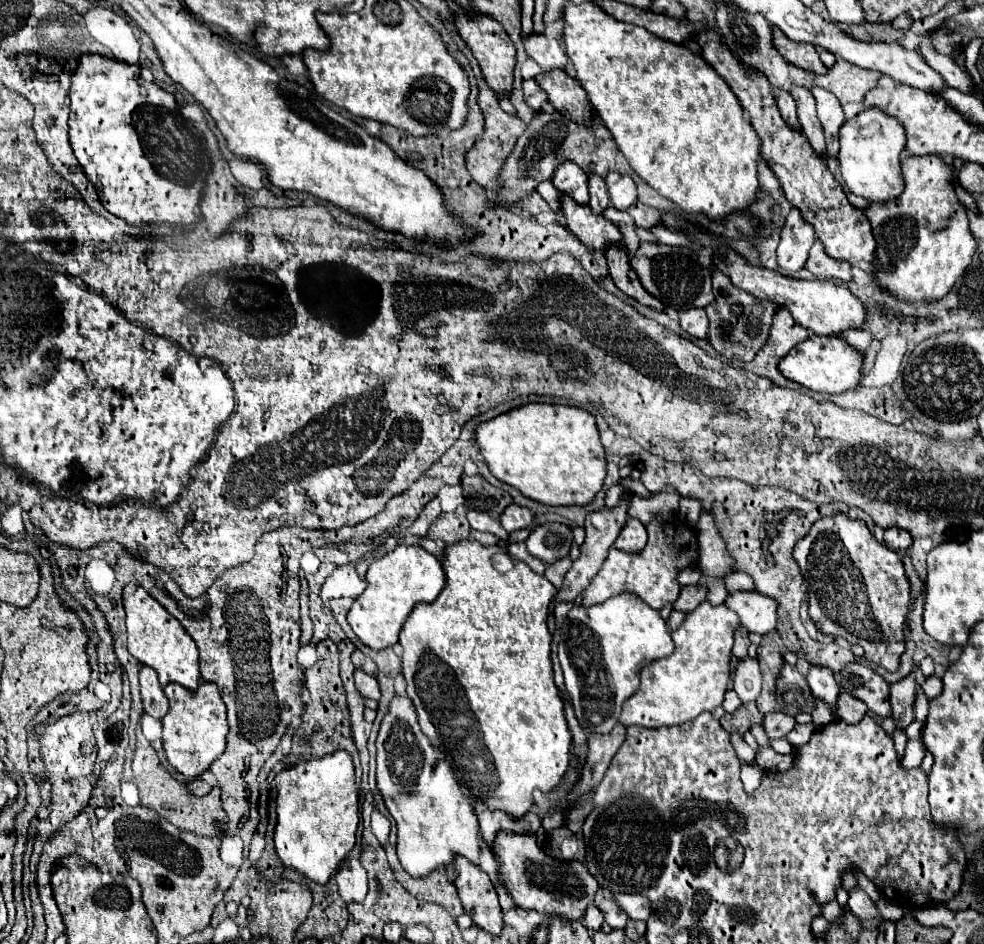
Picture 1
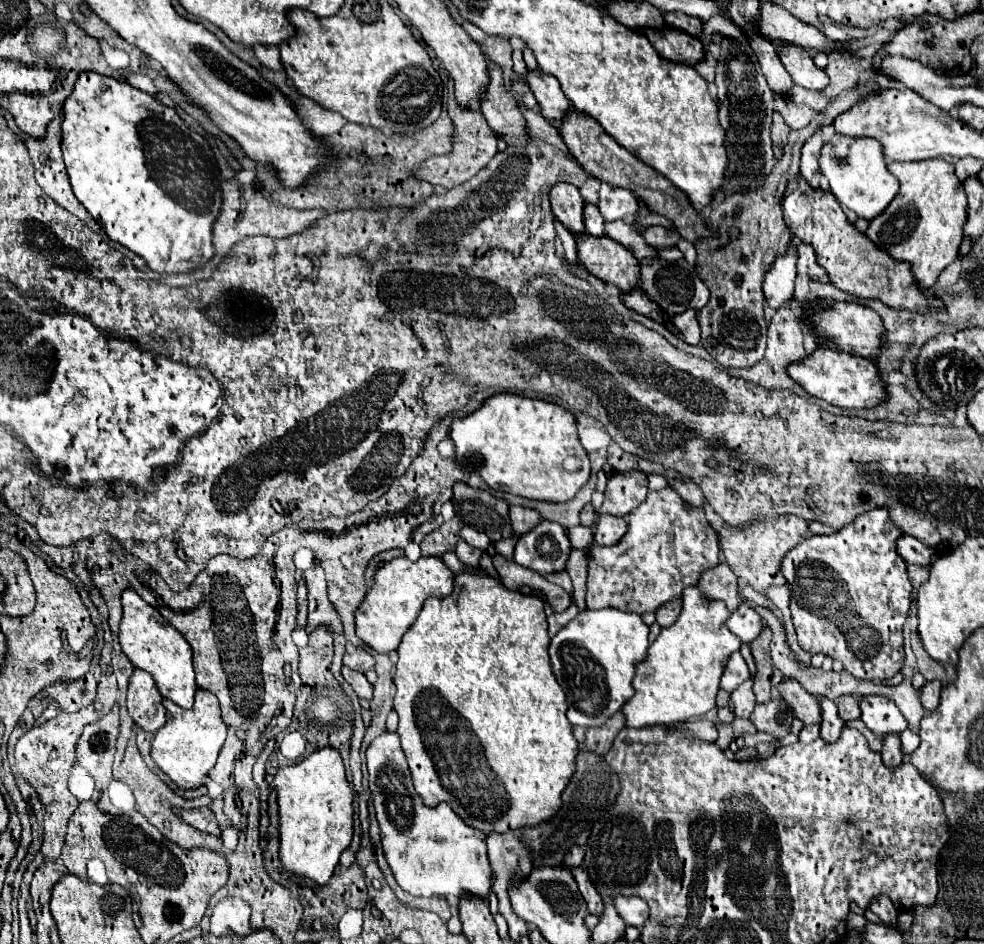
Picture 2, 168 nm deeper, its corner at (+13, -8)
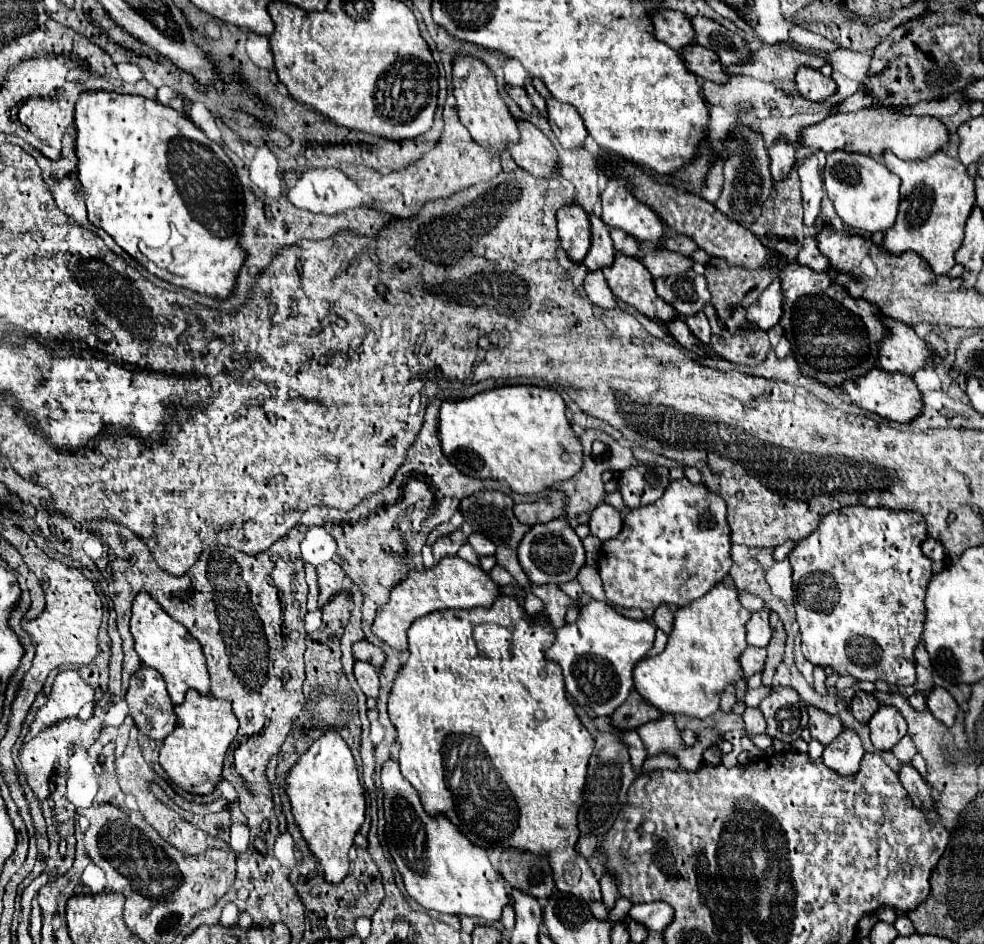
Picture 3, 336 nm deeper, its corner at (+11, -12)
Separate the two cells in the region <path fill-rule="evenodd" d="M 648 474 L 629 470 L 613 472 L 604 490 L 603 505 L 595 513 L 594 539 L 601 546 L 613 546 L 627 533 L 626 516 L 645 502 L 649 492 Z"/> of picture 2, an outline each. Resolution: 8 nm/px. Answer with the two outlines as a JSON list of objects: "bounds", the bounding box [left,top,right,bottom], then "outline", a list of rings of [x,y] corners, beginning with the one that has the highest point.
[{"bounds":[595,471,649,518],"outline":[[[645,471],[613,472],[608,477],[604,490],[605,501],[595,513],[596,518],[606,515],[626,517],[645,502],[649,492],[648,485],[648,474]]]},{"bounds":[593,516,627,546],"outline":[[[600,516],[593,527],[595,543],[601,546],[613,546],[627,533],[626,517]]]}]

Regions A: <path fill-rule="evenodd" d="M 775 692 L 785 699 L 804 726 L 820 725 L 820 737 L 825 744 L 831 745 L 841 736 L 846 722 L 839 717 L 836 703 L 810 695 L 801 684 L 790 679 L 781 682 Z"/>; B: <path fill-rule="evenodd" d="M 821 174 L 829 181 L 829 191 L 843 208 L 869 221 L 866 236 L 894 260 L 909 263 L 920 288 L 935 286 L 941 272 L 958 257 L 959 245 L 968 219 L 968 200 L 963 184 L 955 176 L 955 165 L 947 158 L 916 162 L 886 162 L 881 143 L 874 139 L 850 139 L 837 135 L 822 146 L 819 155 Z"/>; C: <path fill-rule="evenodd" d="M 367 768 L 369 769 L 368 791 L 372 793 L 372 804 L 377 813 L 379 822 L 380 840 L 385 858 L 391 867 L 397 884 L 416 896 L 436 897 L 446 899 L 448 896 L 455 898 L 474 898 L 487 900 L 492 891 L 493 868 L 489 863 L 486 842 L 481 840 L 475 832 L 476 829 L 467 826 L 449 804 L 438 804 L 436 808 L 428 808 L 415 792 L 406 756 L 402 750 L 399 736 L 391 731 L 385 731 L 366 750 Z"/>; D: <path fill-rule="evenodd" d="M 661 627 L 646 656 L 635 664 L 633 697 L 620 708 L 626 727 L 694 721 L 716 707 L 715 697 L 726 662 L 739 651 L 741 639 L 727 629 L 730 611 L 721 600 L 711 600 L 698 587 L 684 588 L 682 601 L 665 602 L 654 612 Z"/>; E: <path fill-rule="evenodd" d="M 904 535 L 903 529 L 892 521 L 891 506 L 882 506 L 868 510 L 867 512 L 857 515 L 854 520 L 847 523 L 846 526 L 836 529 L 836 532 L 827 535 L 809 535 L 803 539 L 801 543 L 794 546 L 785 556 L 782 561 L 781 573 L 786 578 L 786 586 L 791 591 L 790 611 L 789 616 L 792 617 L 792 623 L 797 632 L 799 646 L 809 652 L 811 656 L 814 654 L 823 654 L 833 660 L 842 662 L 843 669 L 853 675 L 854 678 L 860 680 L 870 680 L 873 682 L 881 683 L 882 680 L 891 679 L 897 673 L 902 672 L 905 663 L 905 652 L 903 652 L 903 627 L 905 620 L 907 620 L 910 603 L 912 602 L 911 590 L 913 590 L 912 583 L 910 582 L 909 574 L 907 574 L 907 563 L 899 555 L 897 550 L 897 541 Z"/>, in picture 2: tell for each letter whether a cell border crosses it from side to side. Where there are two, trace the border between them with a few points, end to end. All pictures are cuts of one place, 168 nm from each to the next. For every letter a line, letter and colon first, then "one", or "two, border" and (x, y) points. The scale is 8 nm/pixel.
A: two, border (818, 697), (817, 700), (821, 709), (820, 724)
B: two, border (887, 162), (887, 170), (899, 183), (898, 191), (885, 210), (869, 221)
C: one
D: two, border (682, 601), (680, 612), (672, 624), (661, 629)
E: one

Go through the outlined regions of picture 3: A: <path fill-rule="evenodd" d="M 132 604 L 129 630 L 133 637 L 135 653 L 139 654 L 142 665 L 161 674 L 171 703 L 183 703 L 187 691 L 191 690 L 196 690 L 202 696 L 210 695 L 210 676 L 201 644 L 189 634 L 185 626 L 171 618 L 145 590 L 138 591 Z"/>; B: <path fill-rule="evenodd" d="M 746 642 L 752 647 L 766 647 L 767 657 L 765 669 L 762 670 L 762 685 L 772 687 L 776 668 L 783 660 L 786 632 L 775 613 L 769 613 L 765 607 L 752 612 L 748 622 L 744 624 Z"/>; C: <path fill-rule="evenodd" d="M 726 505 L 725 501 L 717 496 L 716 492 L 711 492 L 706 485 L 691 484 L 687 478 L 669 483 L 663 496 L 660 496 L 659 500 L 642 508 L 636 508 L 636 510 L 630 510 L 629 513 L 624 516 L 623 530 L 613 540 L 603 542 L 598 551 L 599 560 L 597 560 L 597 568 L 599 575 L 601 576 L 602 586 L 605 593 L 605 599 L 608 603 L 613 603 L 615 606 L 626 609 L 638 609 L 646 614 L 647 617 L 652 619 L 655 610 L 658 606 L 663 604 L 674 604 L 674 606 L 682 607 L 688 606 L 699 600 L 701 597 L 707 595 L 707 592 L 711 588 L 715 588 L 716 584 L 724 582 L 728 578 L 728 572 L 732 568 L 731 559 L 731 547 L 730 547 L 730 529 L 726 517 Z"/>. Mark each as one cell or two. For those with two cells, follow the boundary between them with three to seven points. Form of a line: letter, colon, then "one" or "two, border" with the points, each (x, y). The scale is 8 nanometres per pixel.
A: one
B: two, border (770, 613), (769, 627), (771, 636), (766, 646)
C: one

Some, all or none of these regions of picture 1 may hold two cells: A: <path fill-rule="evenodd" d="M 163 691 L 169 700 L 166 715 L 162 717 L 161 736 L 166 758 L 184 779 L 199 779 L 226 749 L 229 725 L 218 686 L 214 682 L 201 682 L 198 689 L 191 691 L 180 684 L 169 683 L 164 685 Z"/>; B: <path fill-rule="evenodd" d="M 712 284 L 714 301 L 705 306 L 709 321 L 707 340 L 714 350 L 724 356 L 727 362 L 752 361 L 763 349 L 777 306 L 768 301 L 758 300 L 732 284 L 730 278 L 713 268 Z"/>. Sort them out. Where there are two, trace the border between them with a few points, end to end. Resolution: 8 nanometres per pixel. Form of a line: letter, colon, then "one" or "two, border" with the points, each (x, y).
A: one
B: one

